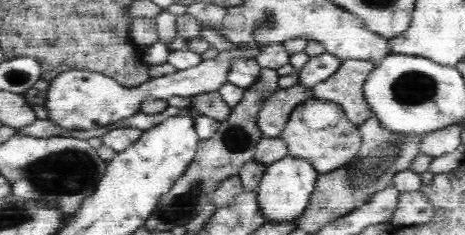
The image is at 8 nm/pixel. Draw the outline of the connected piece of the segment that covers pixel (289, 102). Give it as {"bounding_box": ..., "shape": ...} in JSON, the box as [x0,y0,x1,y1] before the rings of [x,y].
{"bounding_box":[257,84,312,137],"shape":[[[301,84],[276,90],[266,99],[257,117],[261,137],[279,137],[292,110],[312,97],[312,88],[302,87]]]}

